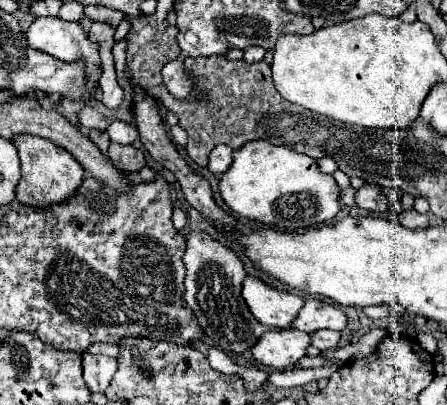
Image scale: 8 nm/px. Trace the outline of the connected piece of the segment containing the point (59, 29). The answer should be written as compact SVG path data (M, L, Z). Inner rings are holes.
M56 16L36 18L30 24L26 38L28 38L30 48L46 52L46 54L50 54L50 56L54 56L62 62L76 62L76 60L86 62L86 88L98 86L98 78L100 78L100 72L102 72L102 64L100 64L100 56L98 56L98 42L92 42L88 38L88 34L82 30L80 22L66 22L66 20L56 18Z

